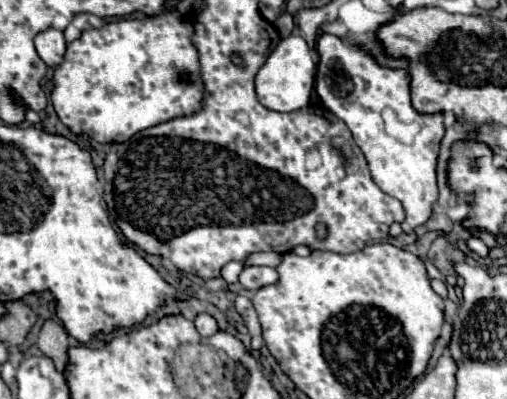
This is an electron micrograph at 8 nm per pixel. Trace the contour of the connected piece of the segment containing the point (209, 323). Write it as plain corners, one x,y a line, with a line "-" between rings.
199,314
199,316
195,318
195,328
197,328
197,332
199,332
203,338
207,338
207,336
211,336
211,334
217,332
217,322
215,322
215,318
211,318
209,314

